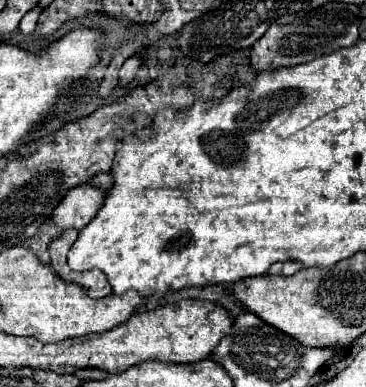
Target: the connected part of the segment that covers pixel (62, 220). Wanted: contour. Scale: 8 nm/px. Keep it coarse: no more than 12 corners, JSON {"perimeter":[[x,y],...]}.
{"perimeter":[[81,184],[53,212],[61,230],[81,230],[93,220],[103,190]]}

